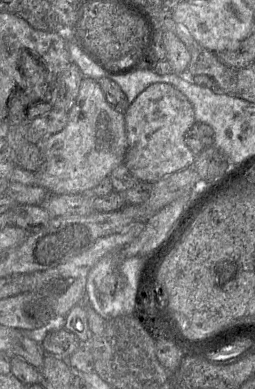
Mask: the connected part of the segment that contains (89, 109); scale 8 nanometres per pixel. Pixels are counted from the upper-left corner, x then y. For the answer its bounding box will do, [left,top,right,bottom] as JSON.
[33,77,128,195]

